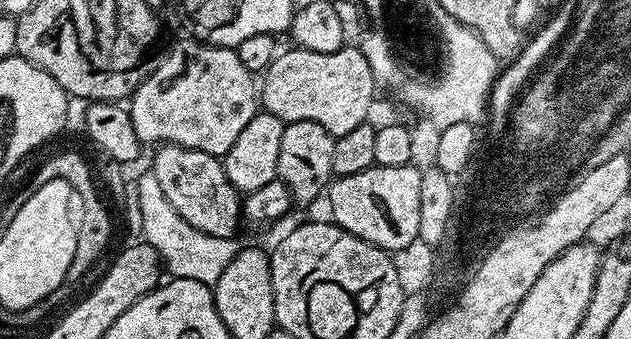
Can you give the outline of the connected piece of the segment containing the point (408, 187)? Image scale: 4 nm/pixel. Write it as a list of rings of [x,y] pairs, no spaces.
[[[416,166],[378,167],[366,169],[363,173],[351,173],[334,178],[327,188],[329,207],[333,210],[332,222],[342,227],[347,233],[359,237],[376,247],[390,253],[410,245],[419,237],[419,189],[421,188],[421,171]]]

